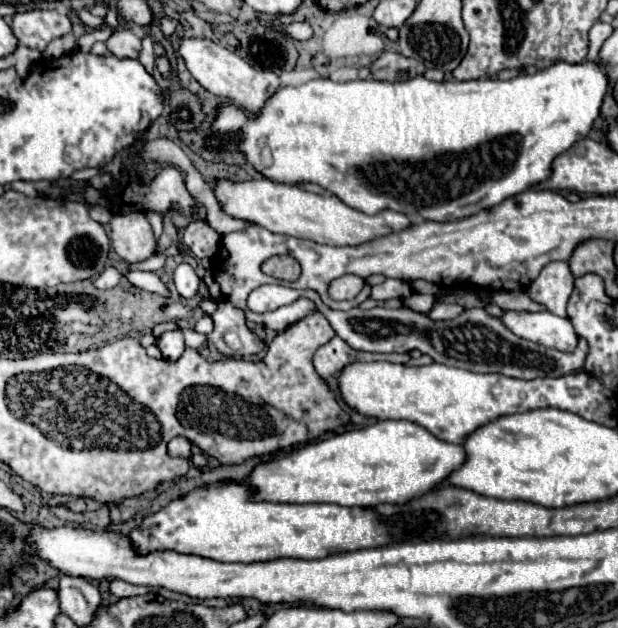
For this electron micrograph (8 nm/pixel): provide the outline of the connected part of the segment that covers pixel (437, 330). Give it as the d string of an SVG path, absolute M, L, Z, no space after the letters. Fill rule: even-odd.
M266 284L248 296L248 308L252 312L270 312L280 306L292 304L298 298L310 298L316 308L328 318L330 326L334 332L348 342L356 350L364 352L412 352L420 350L422 354L428 354L434 358L438 364L454 366L454 368L464 368L470 372L498 372L504 376L512 378L522 378L522 380L534 380L534 378L560 378L566 374L576 374L584 372L584 360L588 356L588 344L584 338L578 340L576 350L572 352L562 352L554 348L546 348L542 344L524 340L516 334L512 334L504 322L496 316L490 316L484 308L468 308L464 310L458 318L436 322L428 318L426 314L418 314L408 310L406 306L398 310L390 308L372 308L372 310L362 310L362 308L352 308L352 310L332 310L324 306L320 296L314 290L292 290L286 286L278 284Z

